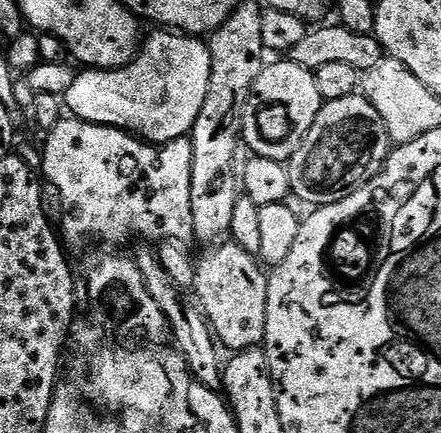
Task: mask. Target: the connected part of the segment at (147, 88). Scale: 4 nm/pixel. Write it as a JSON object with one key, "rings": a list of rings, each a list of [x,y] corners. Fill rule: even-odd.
{"rings":[[[167,28],[153,31],[149,38],[147,35],[143,39],[136,59],[122,69],[81,69],[74,84],[62,95],[67,113],[83,122],[126,130],[153,144],[191,135],[194,120],[198,120],[210,88],[212,54],[208,42],[203,37]]]}

